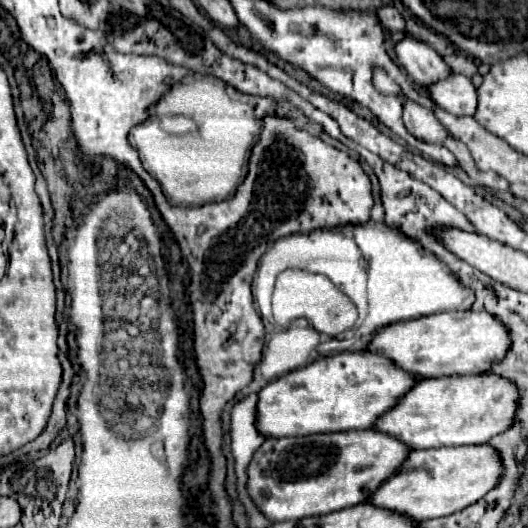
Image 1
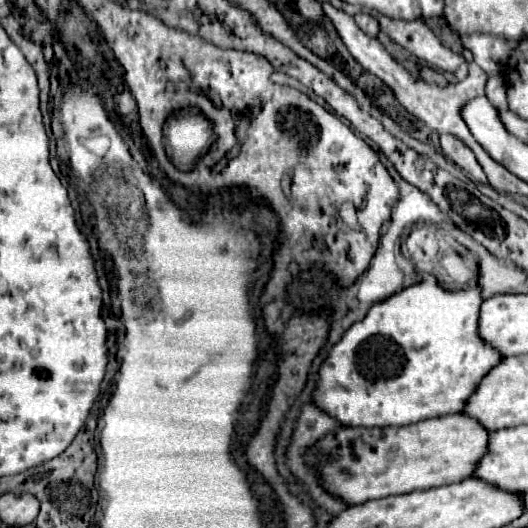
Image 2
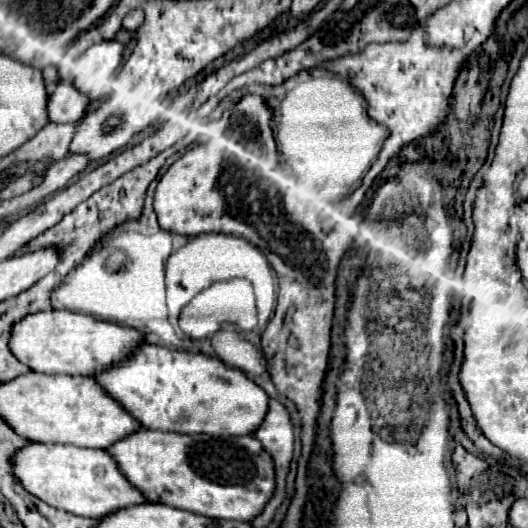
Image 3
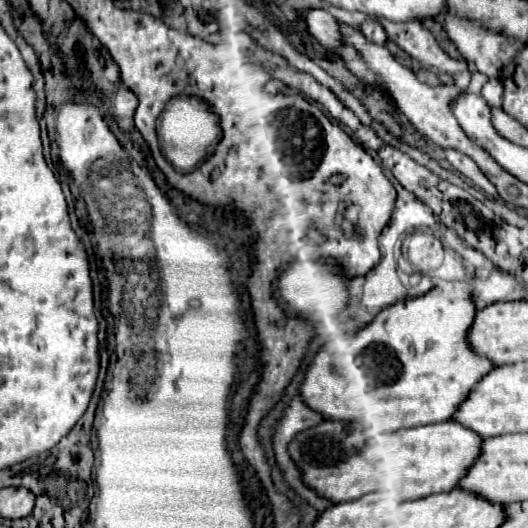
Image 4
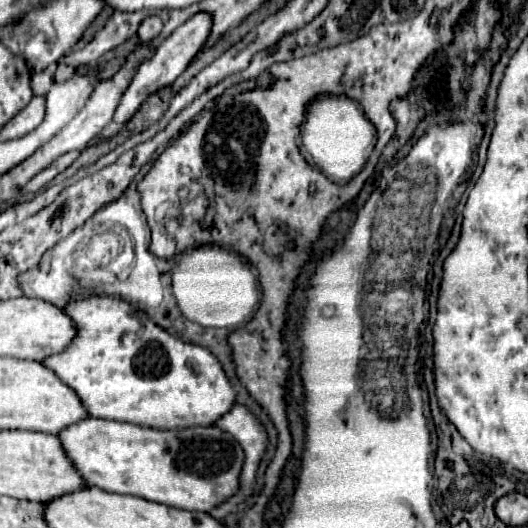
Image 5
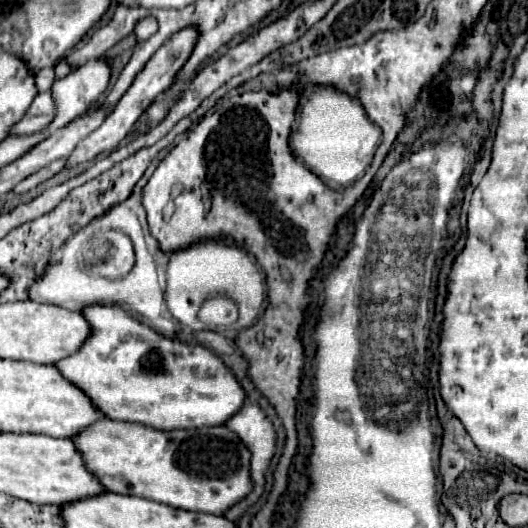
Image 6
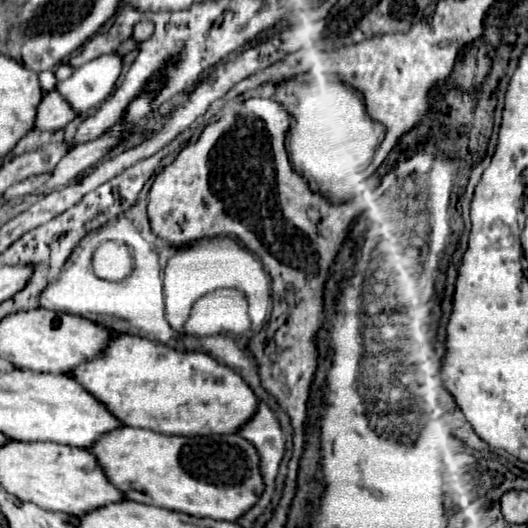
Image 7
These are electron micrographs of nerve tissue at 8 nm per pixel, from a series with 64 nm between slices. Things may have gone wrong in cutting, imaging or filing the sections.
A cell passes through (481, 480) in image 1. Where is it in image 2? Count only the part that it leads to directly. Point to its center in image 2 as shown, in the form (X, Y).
(520, 459)

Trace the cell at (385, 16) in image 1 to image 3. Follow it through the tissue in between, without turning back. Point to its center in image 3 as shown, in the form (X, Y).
(132, 22)

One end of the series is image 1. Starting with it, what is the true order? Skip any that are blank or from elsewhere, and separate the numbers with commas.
1, 3, 7, 6, 5, 4, 2

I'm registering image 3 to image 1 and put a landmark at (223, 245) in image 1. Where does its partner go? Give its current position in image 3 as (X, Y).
(308, 248)

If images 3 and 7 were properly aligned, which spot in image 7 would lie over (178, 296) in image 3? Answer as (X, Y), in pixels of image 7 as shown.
(176, 298)

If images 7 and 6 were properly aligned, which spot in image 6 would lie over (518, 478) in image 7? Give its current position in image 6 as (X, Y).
(520, 483)

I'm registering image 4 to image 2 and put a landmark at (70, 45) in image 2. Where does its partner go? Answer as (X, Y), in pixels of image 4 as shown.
(68, 39)

